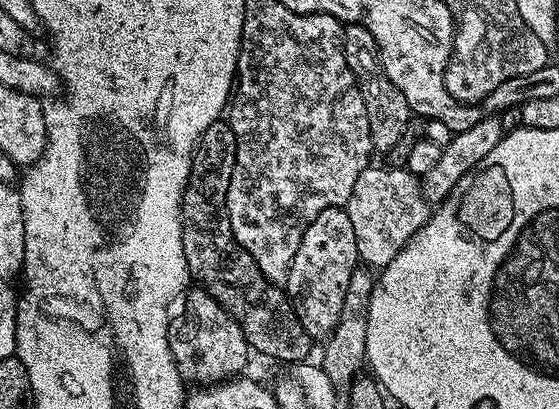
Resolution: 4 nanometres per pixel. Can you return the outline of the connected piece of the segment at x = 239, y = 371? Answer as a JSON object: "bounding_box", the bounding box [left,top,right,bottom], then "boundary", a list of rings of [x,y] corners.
{"bounding_box":[168,288,250,384],"boundary":[[[192,288],[182,299],[180,315],[173,318],[168,329],[170,352],[176,361],[176,371],[185,383],[215,384],[227,382],[245,373],[250,347],[242,328],[203,288]]]}

